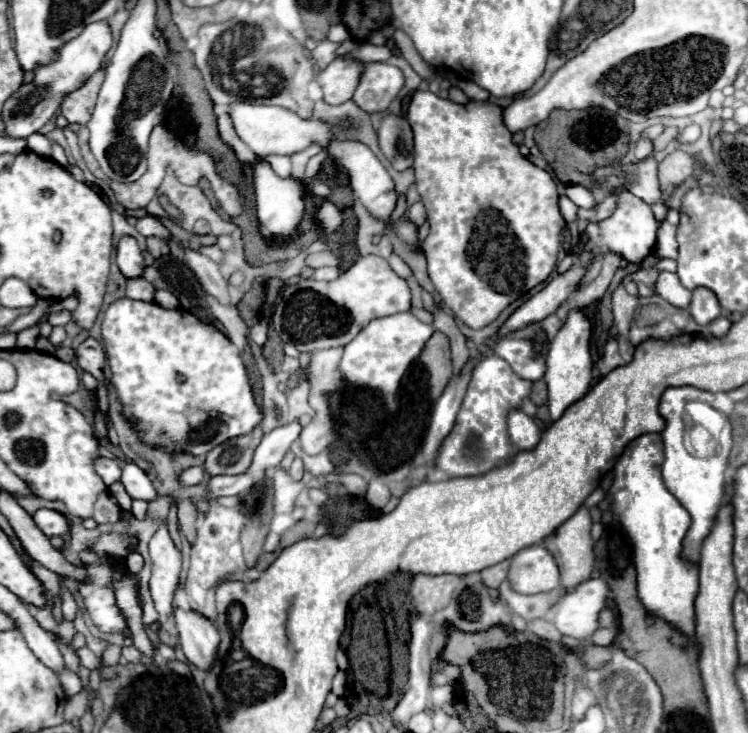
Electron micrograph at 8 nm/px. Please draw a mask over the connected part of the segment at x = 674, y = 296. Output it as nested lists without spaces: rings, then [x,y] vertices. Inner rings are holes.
[[[658,272],[656,292],[664,300],[668,300],[672,306],[678,306],[678,308],[686,308],[690,304],[690,298],[692,298],[692,292],[686,290],[680,284],[678,274],[672,274],[672,272]]]

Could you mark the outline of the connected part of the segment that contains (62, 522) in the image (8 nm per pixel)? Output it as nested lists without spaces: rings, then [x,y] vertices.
[[[40,508],[36,514],[34,514],[34,522],[36,526],[46,534],[46,536],[64,536],[68,532],[68,522],[66,518],[56,512],[56,510],[46,510],[46,508]]]

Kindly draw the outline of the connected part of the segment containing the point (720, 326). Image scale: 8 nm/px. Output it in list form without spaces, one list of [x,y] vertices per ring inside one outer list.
[[[718,316],[716,320],[712,320],[710,324],[708,324],[708,332],[712,334],[712,336],[724,336],[728,330],[730,330],[730,326],[732,326],[732,322],[728,320],[728,318],[724,318],[724,316]]]

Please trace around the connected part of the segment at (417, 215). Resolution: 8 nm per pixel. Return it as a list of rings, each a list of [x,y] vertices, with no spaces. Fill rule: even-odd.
[[[422,202],[412,204],[412,206],[410,206],[410,210],[408,210],[408,214],[410,214],[412,222],[414,222],[414,224],[418,224],[418,226],[422,226],[422,222],[426,220],[426,210],[424,210],[424,204],[422,204]]]

